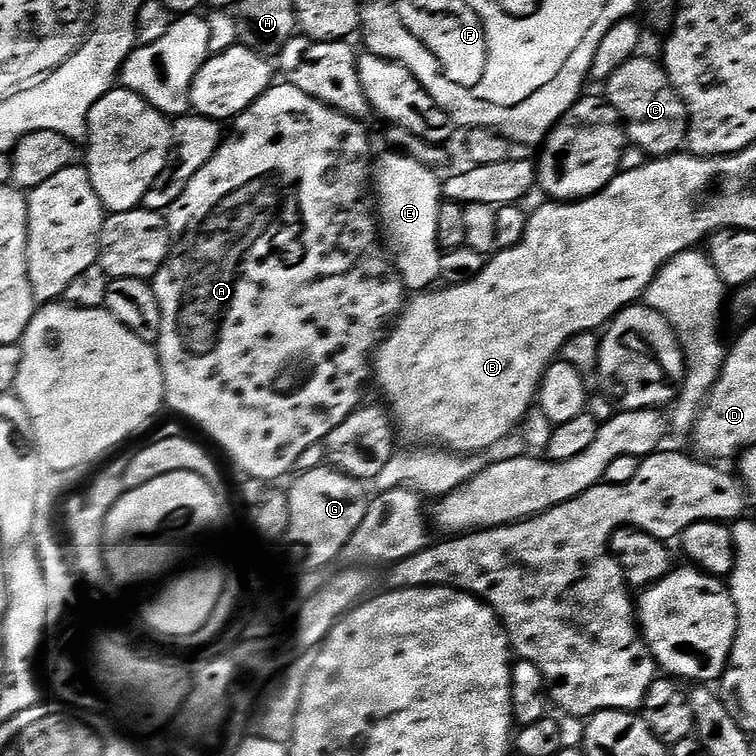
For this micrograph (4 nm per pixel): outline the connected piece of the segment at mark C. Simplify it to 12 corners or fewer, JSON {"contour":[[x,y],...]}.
{"contour":[[637,54],[606,82],[645,157],[677,155],[688,107],[663,63]]}

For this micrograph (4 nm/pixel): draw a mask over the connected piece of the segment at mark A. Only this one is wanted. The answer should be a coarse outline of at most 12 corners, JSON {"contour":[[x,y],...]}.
{"contour":[[283,82],[166,213],[164,402],[250,479],[404,310],[363,123]]}

